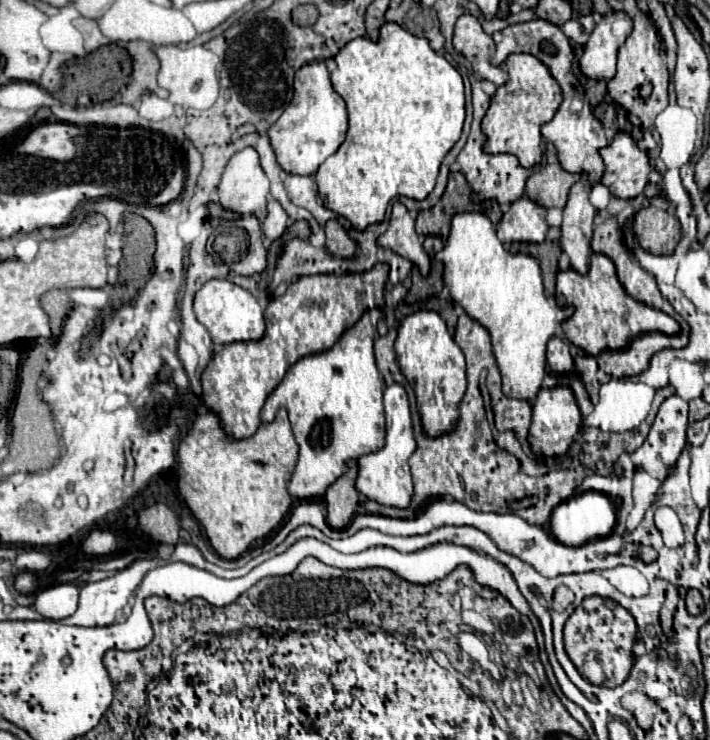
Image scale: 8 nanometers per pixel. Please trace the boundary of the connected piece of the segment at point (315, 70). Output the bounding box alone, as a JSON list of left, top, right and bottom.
[268,61,348,175]

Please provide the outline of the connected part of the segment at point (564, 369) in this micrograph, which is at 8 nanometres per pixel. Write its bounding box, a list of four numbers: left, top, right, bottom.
[546,337,574,373]

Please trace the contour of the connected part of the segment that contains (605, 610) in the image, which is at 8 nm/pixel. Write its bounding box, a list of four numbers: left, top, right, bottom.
[564,597,636,687]

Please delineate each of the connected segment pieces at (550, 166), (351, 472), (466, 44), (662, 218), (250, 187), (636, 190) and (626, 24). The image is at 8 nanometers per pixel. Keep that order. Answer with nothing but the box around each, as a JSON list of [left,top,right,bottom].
[[526,143,580,209],[324,461,358,531],[454,13,508,87],[632,205,682,255],[218,147,270,221],[600,133,652,199],[580,13,632,81]]

